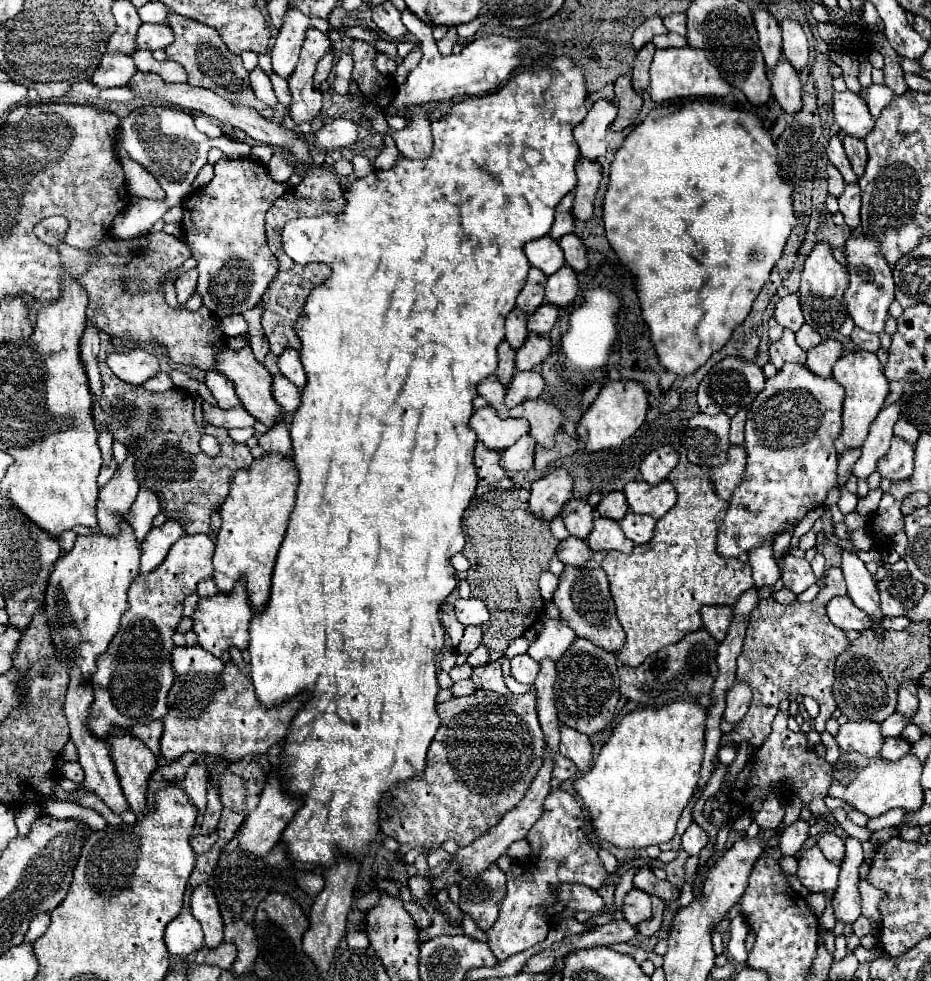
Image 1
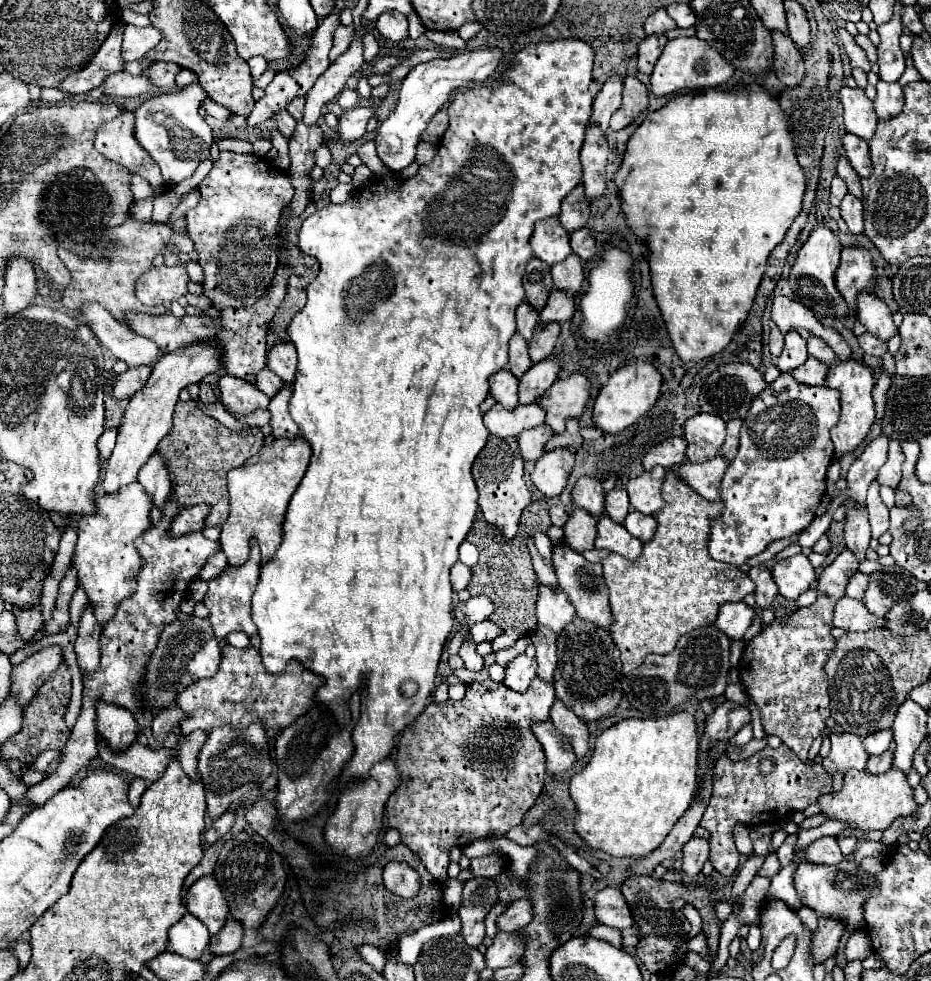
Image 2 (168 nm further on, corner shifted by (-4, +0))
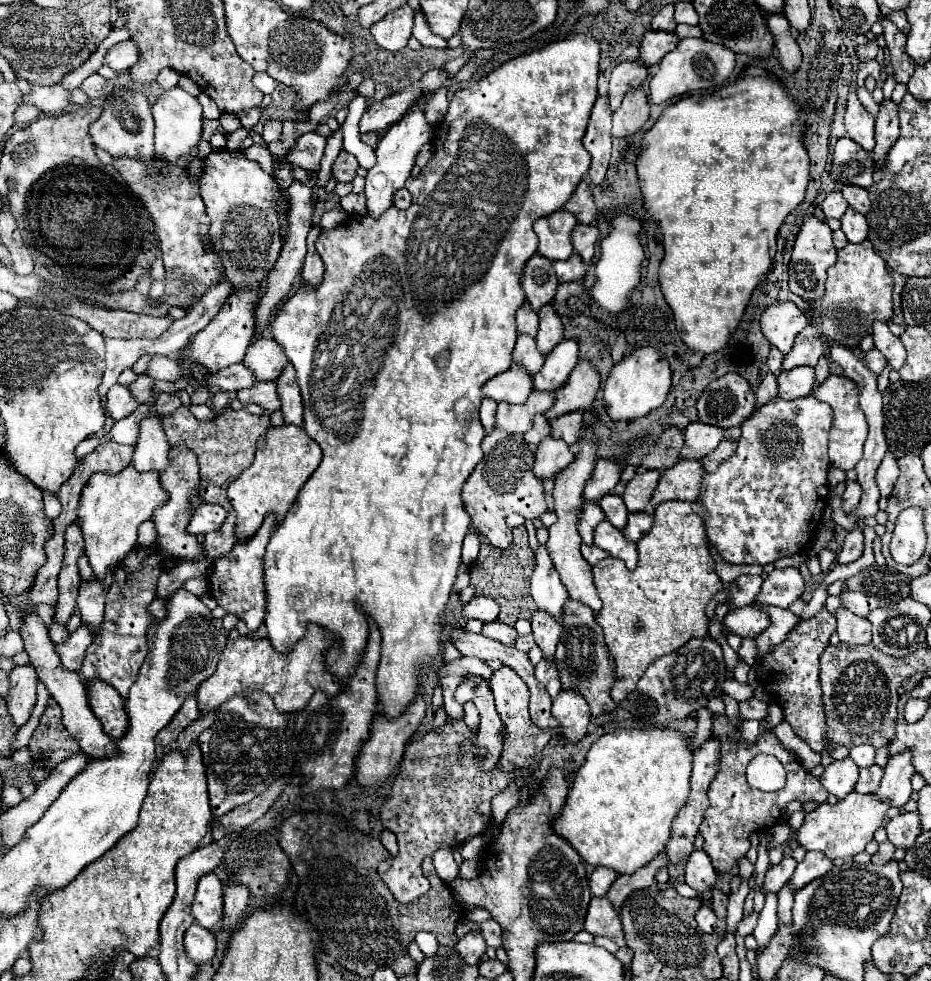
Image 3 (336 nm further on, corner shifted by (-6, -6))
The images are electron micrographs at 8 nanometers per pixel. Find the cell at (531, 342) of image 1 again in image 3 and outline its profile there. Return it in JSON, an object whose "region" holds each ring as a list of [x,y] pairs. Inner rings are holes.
{"region":[[[551,305],[541,307],[539,311],[539,333],[537,333],[537,349],[547,355],[553,347],[563,339],[563,325]]]}

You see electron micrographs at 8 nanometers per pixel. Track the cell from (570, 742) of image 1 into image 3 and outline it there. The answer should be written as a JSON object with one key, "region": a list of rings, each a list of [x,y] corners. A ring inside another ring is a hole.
{"region":[[[561,691],[553,701],[553,717],[561,723],[567,741],[577,743],[587,735],[587,725],[591,721],[589,705],[575,691]]]}

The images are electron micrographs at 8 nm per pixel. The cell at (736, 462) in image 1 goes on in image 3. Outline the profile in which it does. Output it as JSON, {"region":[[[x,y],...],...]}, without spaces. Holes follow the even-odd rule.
{"region":[[[681,459],[675,467],[661,473],[659,485],[651,497],[651,507],[657,507],[663,501],[677,499],[677,501],[697,501],[701,479],[705,475],[705,469],[701,467],[701,461],[687,461]]]}

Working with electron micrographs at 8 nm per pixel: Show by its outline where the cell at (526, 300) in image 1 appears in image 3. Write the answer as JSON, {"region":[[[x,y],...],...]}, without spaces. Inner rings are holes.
{"region":[[[535,253],[523,269],[521,285],[527,295],[527,301],[533,305],[535,311],[549,305],[553,301],[557,285],[559,285],[555,271],[553,271],[553,263],[549,259],[541,257],[539,253]]]}

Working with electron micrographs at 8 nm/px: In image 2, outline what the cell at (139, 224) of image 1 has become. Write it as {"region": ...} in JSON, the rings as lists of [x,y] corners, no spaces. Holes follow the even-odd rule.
{"region":[[[191,83],[179,91],[159,93],[141,103],[141,107],[135,111],[135,137],[157,161],[165,183],[171,187],[191,177],[197,165],[209,155],[213,133],[205,119],[199,115],[199,107],[205,97],[207,93],[203,87],[199,83]]]}

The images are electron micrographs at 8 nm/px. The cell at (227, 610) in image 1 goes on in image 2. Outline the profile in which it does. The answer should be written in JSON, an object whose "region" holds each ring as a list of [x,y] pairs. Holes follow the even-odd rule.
{"region":[[[251,539],[251,555],[249,555],[249,559],[239,567],[227,565],[221,575],[217,575],[217,577],[213,577],[209,581],[209,591],[205,593],[203,603],[211,611],[209,621],[211,621],[211,625],[215,629],[215,635],[219,639],[227,637],[233,631],[243,631],[249,637],[257,635],[257,627],[255,627],[255,623],[251,619],[251,597],[253,597],[253,591],[255,591],[255,585],[257,585],[257,579],[259,579],[259,569],[261,569],[259,543],[257,543],[257,539]]]}

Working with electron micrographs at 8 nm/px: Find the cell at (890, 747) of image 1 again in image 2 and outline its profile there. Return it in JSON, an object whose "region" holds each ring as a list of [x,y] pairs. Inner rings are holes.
{"region":[[[885,751],[883,755],[875,755],[867,759],[867,767],[865,771],[871,775],[879,775],[879,773],[887,773],[891,769],[891,751]]]}

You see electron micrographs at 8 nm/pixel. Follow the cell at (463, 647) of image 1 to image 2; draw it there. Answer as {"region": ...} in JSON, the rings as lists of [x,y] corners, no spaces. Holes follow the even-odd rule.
{"region":[[[481,621],[481,623],[475,623],[471,627],[471,637],[475,643],[481,643],[481,641],[493,641],[495,637],[499,637],[503,633],[503,629],[499,625],[495,625],[493,621]]]}

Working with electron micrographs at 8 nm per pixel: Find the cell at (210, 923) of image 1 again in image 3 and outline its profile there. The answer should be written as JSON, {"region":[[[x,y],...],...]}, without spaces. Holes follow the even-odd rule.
{"region":[[[207,873],[197,883],[197,893],[191,903],[193,919],[207,927],[217,929],[223,919],[223,885],[215,873]]]}

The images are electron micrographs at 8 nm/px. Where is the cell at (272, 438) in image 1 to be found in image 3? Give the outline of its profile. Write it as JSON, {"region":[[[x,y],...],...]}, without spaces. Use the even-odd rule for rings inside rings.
{"region":[[[287,365],[281,377],[277,379],[277,393],[281,401],[281,413],[283,421],[287,425],[303,427],[303,399],[299,393],[299,385],[295,381],[295,369],[293,365]]]}

